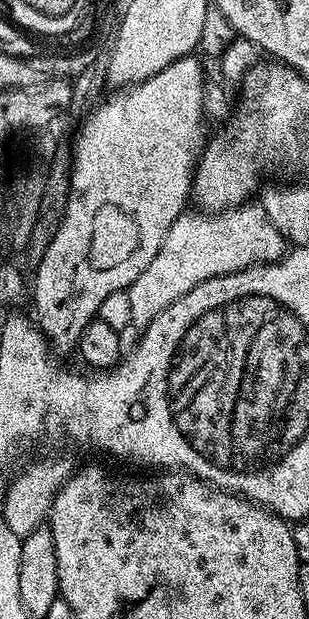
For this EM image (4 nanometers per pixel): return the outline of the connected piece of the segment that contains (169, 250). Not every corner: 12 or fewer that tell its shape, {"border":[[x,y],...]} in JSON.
{"border":[[259,203],[186,211],[127,291],[166,309],[287,252]]}

